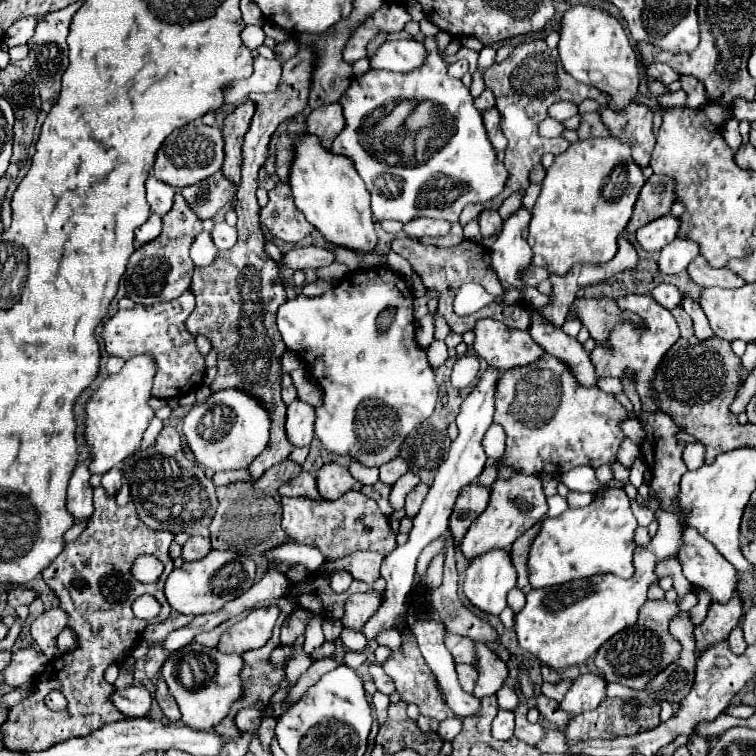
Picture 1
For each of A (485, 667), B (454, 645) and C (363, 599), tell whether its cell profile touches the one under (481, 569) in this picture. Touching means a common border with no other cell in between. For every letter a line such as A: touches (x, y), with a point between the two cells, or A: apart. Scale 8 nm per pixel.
A: apart
B: apart
C: apart

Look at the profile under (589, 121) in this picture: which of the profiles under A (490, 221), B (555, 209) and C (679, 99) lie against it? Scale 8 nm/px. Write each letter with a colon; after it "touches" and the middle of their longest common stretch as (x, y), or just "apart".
A: apart
B: touches (594, 137)
C: apart

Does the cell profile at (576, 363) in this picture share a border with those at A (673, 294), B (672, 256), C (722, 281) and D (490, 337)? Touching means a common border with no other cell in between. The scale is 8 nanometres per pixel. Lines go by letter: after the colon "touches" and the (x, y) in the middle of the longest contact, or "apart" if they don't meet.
A: apart
B: apart
C: apart
D: touches (535, 341)

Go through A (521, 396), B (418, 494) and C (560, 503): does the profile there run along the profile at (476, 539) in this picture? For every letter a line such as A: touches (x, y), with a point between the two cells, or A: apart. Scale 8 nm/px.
A: touches (529, 473)
B: apart
C: touches (547, 506)

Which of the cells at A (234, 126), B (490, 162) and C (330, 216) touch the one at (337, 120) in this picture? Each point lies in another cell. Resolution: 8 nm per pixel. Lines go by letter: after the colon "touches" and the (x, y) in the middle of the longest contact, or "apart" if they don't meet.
A: apart
B: touches (344, 123)
C: touches (319, 140)

